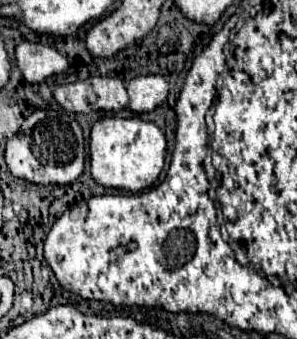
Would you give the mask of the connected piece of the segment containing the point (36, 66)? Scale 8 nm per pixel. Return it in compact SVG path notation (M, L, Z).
M20 42L16 46L16 64L22 76L32 82L44 82L52 74L60 74L68 68L68 62L54 48L38 42Z

